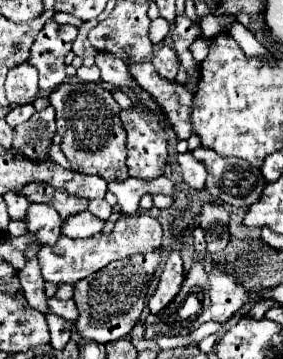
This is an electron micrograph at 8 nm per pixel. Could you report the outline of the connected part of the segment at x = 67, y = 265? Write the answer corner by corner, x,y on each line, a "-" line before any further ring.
142,213
142,215
122,215
112,233
110,235
94,235
88,239
70,239
66,235
62,235
56,245
52,247
42,247
38,251
38,263
42,267
42,277
50,283
70,283
74,285
76,281
100,271
102,267
106,267
108,263
116,261
116,259
126,259
132,255
146,255
154,249
158,249
162,243
162,229
160,223

